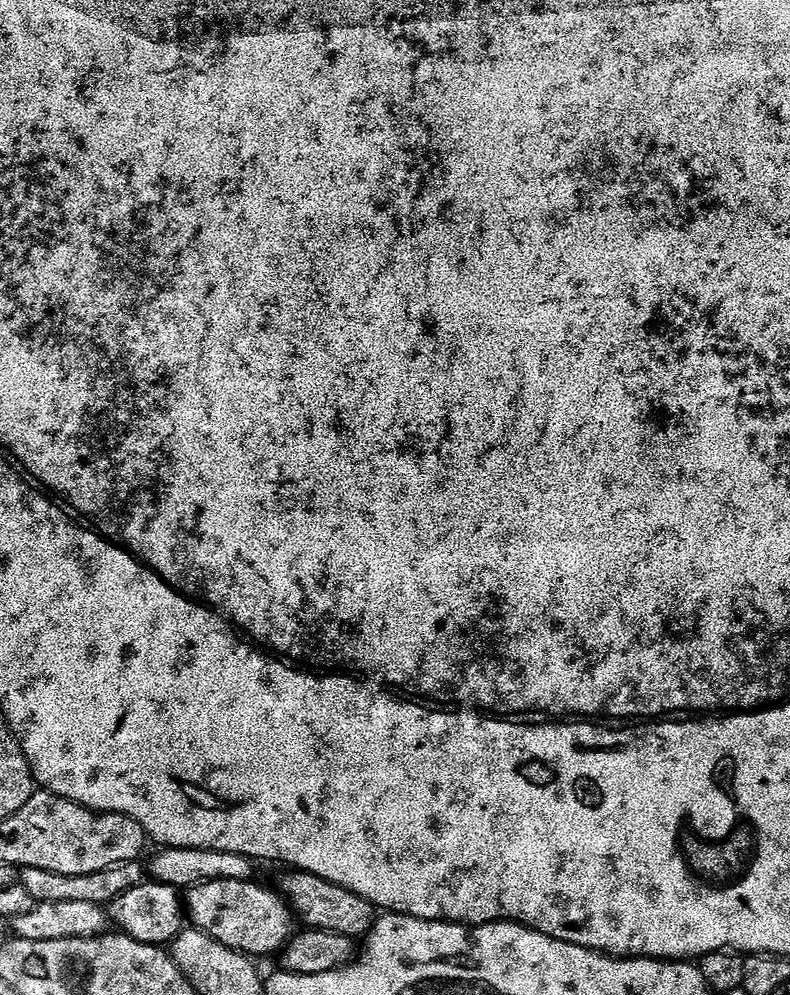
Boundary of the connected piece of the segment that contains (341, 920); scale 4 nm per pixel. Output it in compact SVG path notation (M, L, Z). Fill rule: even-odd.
M288 870L285 873L278 885L278 891L288 901L288 907L298 917L299 923L300 920L304 923L301 925L321 928L334 934L346 934L353 938L367 937L372 931L372 926L378 919L378 909L369 900L309 872Z

